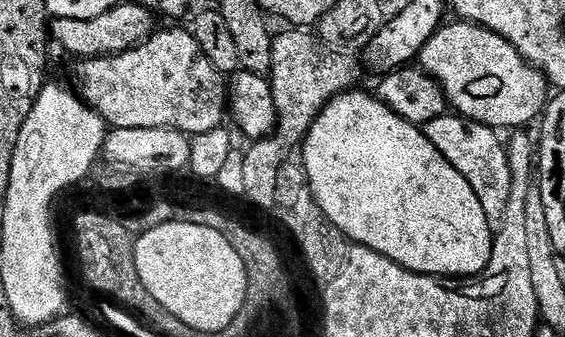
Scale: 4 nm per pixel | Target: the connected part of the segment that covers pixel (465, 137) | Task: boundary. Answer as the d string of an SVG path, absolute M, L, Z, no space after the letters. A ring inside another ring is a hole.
M445 113L434 120L430 120L422 127L423 133L429 141L466 177L470 189L482 201L482 213L486 213L489 223L499 224L502 213L506 209L506 201L510 199L510 167L505 144L493 128L481 123L471 123L469 119L462 119L455 113Z

